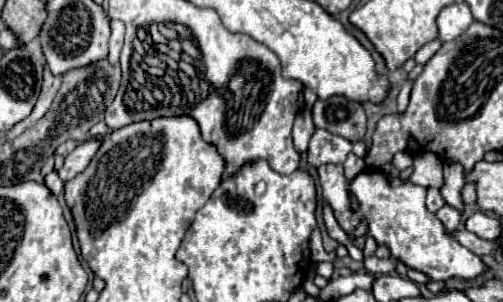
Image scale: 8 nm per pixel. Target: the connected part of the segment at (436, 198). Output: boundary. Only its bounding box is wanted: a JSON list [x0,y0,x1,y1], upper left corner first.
[426,188,446,212]

